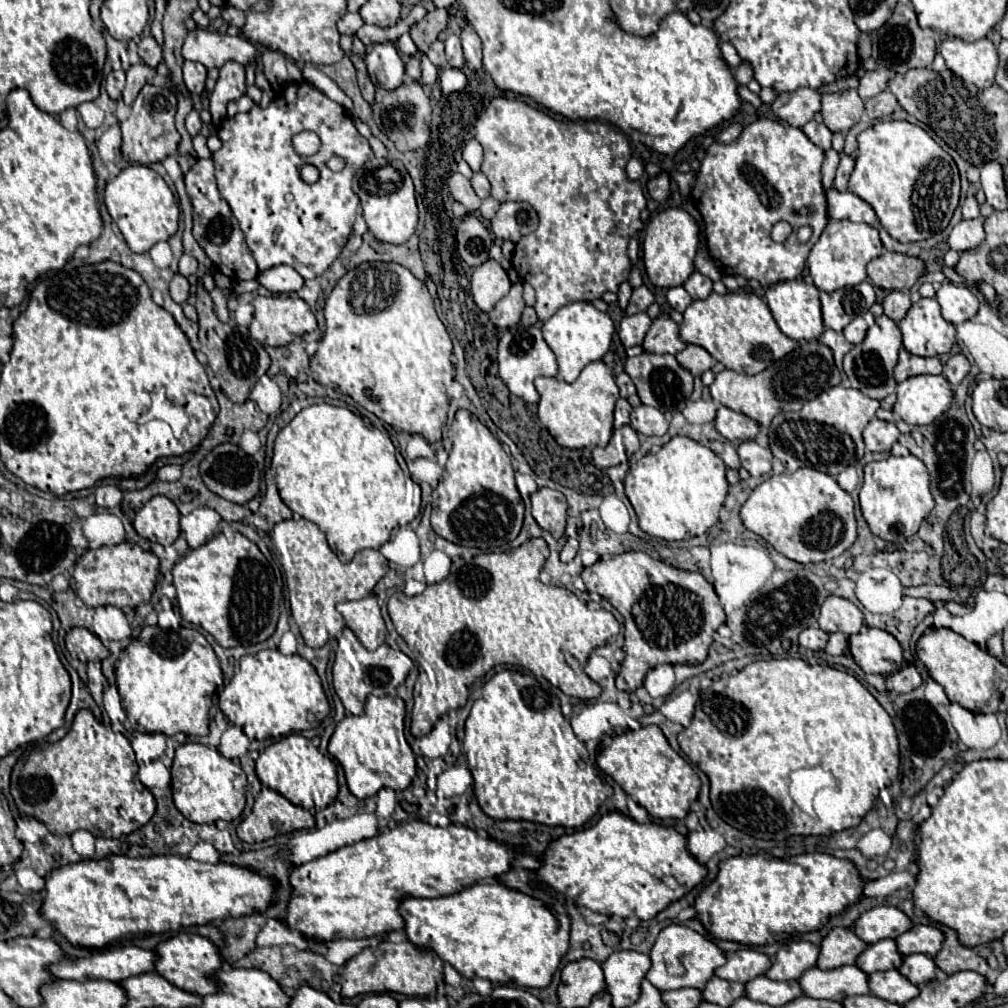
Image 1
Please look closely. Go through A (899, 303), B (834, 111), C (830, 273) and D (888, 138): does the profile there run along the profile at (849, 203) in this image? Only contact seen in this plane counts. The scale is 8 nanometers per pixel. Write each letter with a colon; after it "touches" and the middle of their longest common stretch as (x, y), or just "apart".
A: apart
B: apart
C: touches (852, 221)
D: touches (863, 200)

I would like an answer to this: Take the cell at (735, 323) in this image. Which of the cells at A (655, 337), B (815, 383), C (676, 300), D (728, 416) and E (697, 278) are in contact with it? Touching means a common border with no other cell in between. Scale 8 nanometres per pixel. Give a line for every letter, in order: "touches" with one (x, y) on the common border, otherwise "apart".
A: touches (679, 336)
B: touches (764, 368)
C: touches (687, 306)
D: apart
E: touches (703, 298)

